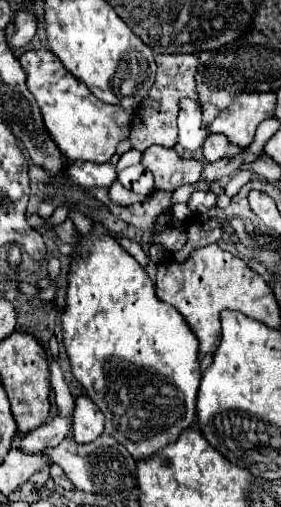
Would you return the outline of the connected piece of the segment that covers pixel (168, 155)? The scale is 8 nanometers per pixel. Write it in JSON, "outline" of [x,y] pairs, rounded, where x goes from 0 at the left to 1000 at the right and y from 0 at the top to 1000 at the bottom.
{"outline":[[[534,288],[505,304],[505,323],[548,343],[548,371],[619,379],[648,363],[712,355],[719,323],[698,316],[648,316],[626,296],[584,288]]]}

